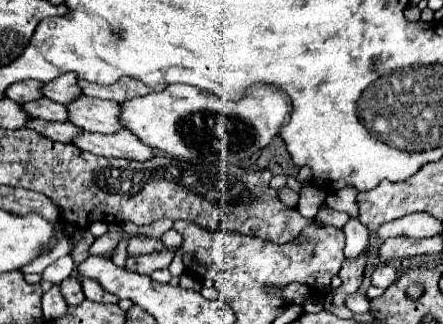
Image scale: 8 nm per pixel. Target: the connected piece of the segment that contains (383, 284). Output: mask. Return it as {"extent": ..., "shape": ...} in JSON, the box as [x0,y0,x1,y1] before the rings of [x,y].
{"extent":[371,267,395,289],"shape":[[[379,267],[379,269],[375,269],[375,273],[371,275],[371,285],[373,285],[373,287],[387,289],[389,285],[393,285],[393,281],[395,281],[395,269],[393,269],[393,267]]]}

